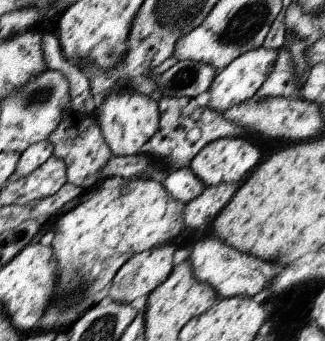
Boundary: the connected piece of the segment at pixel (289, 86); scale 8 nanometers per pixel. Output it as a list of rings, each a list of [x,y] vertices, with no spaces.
[[[284,48],[277,51],[277,60],[273,70],[260,86],[254,98],[280,96],[285,98],[300,97],[300,87],[289,52]]]

